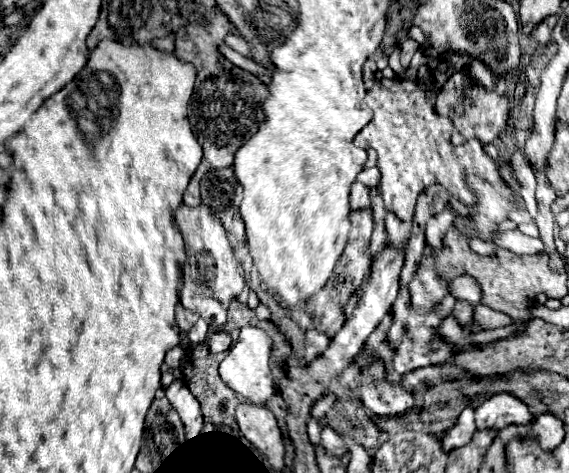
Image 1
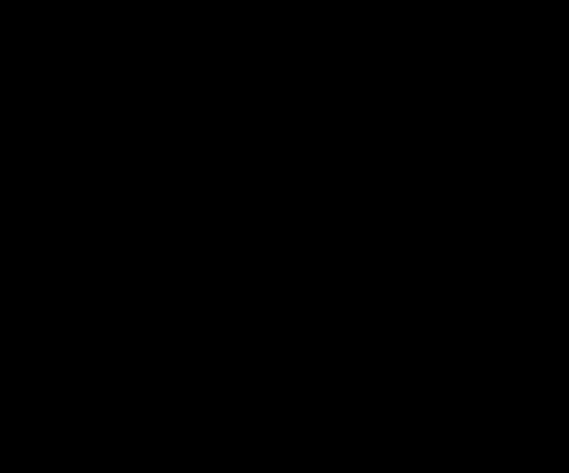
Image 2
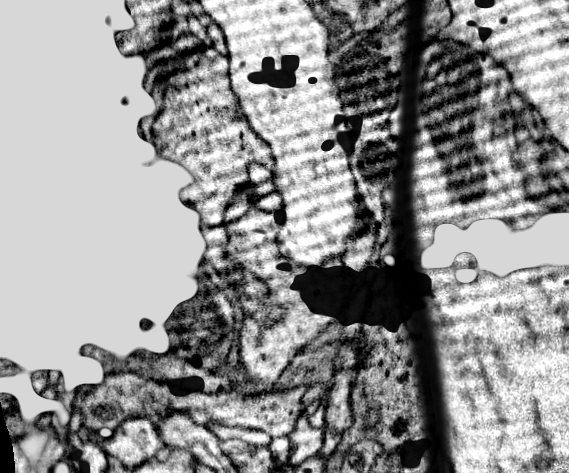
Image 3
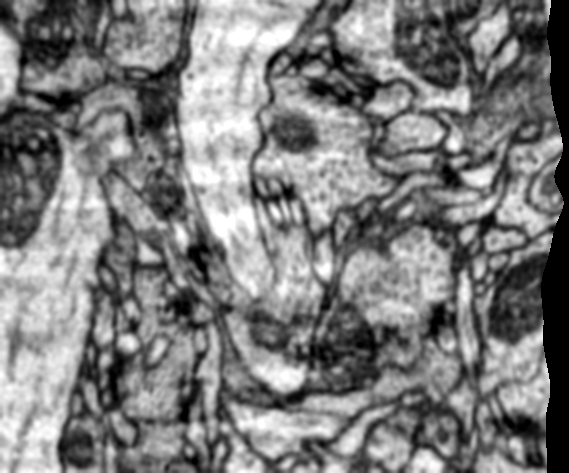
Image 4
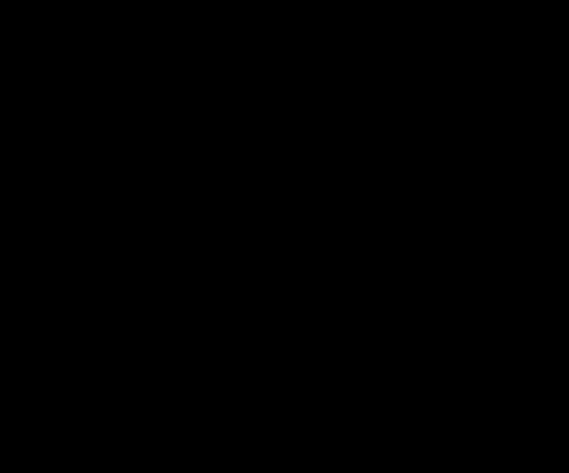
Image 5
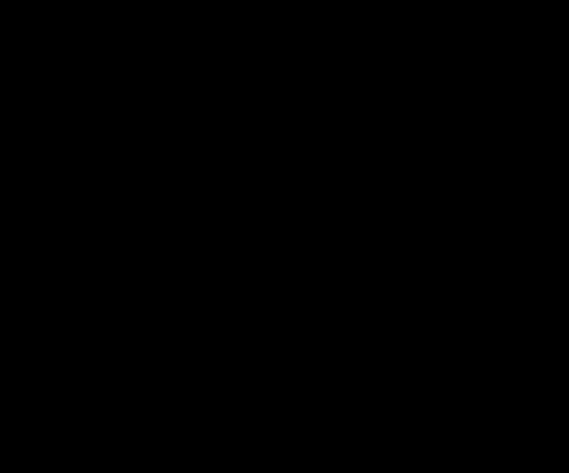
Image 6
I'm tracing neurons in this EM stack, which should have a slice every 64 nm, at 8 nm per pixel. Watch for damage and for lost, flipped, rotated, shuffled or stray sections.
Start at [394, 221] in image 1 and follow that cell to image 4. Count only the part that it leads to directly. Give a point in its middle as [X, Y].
[298, 214]

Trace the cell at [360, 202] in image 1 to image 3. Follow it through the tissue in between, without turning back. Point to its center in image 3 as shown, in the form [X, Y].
[271, 203]

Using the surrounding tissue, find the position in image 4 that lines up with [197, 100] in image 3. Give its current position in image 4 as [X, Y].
[314, 116]

